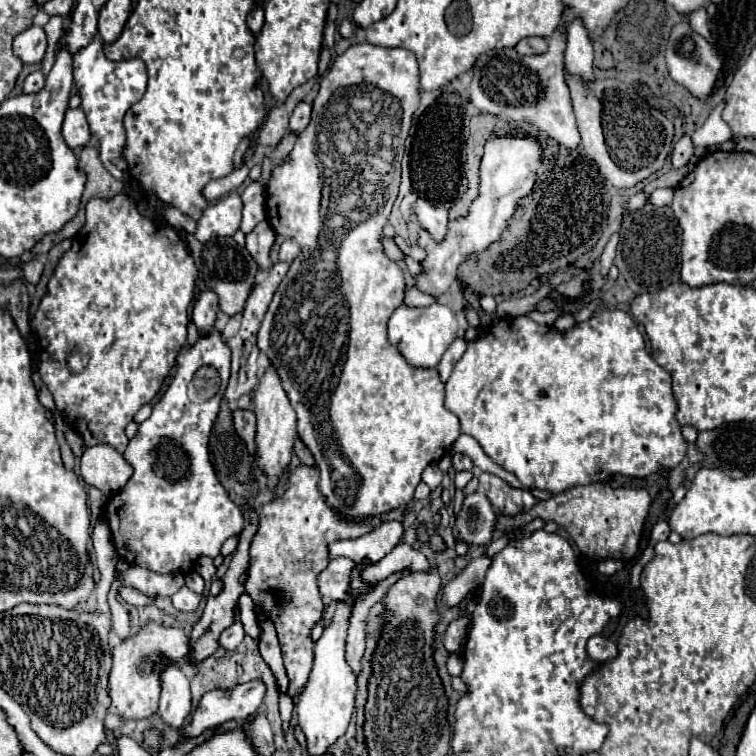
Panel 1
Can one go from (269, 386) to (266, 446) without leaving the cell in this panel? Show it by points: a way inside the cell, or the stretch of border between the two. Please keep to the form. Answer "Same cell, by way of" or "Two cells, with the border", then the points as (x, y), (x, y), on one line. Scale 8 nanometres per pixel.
Same cell, by way of (263, 431)

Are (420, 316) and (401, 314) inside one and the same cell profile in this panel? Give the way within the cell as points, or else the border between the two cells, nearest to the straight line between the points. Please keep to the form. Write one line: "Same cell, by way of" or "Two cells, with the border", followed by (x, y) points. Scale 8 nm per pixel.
Same cell, by way of (410, 314)

